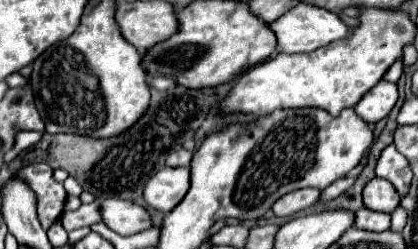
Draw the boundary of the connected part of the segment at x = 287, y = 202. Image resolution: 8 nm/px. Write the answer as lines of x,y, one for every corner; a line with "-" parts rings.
299,189
299,191
291,191
291,193
283,195
281,199
277,199
271,209
277,217
291,217
291,215
315,205
317,199
319,199
319,189

